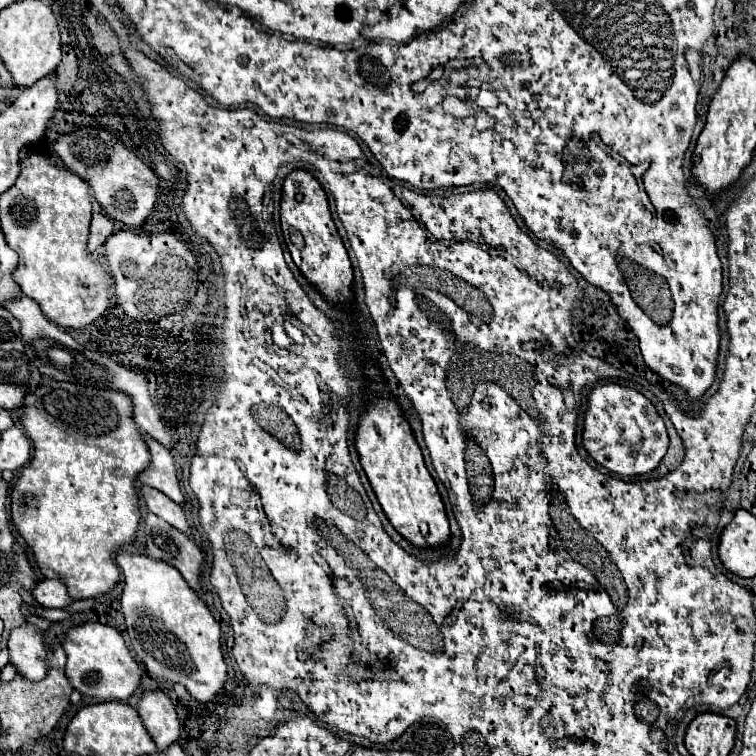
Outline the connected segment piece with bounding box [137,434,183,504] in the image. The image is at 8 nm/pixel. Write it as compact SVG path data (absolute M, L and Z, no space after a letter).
M147 434L143 436L143 440L151 452L151 464L139 474L137 480L141 484L147 484L147 486L157 488L159 492L167 494L173 502L183 504L183 492L179 488L173 456L169 454L169 450L165 450L165 446L161 446L157 440L149 438Z

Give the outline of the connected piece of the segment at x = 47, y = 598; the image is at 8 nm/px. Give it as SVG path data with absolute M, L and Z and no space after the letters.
M43 578L43 580L37 582L37 586L31 590L31 594L45 608L63 608L71 602L71 598L67 594L67 588L63 586L61 580Z

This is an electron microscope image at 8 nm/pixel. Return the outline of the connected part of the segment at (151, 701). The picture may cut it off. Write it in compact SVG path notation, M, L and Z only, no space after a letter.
M161 690L145 692L137 702L137 712L159 750L169 748L173 742L179 740L181 724L177 720L175 706Z

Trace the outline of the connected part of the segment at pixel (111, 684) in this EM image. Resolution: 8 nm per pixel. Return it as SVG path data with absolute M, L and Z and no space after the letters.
M83 622L65 632L61 646L67 654L65 676L77 692L97 700L127 700L137 690L141 678L139 664L115 628L101 622Z

